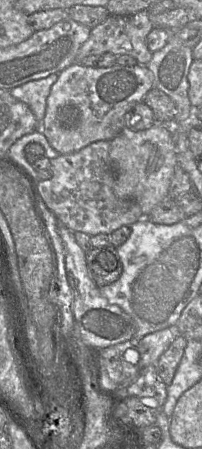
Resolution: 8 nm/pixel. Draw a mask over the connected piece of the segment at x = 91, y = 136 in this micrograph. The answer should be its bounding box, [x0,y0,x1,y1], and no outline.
[41,63,153,154]

